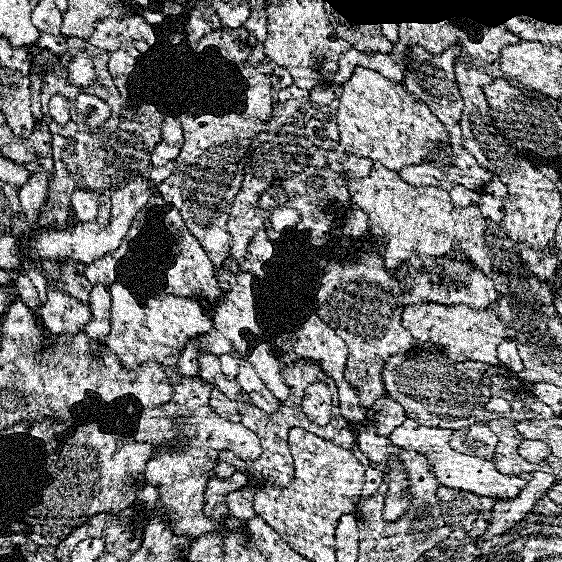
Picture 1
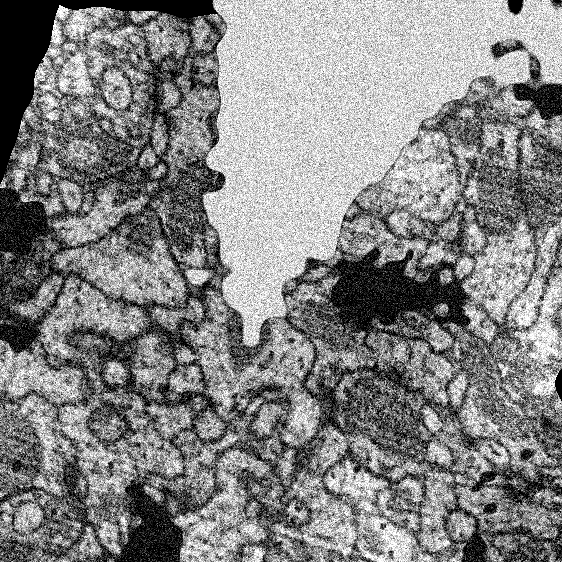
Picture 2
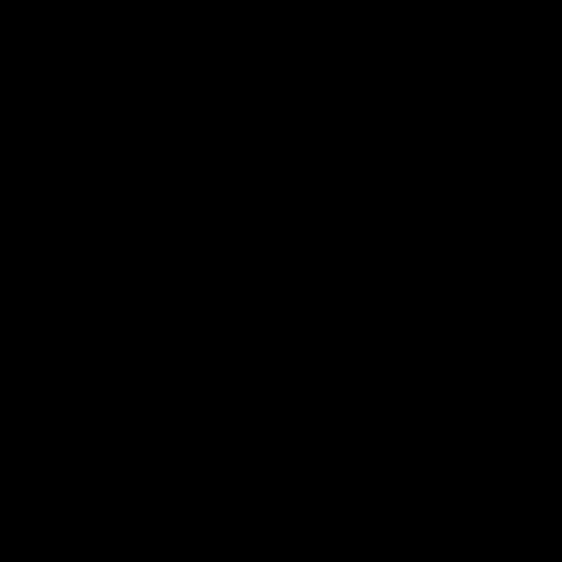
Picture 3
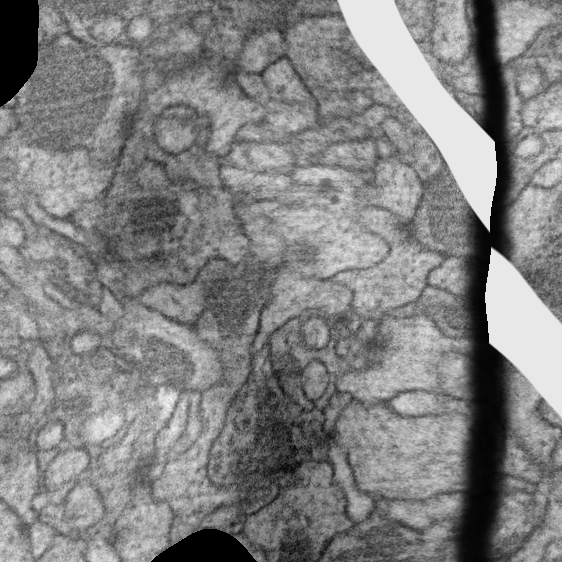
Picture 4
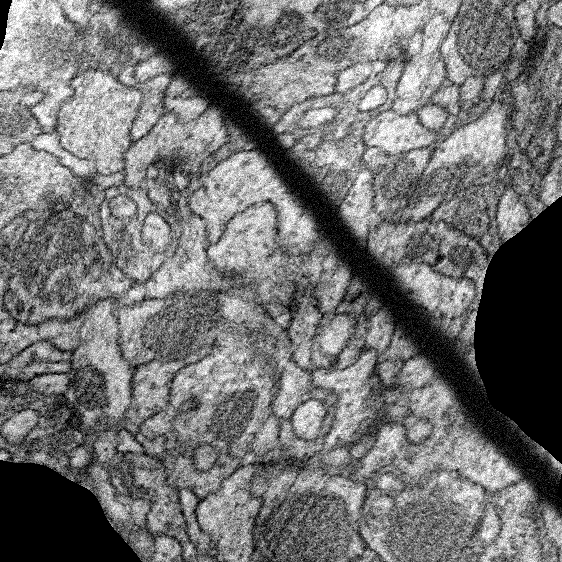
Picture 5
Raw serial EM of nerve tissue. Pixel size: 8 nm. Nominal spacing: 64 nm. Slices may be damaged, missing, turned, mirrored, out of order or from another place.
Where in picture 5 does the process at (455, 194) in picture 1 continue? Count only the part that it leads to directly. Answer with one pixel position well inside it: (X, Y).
(189, 109)

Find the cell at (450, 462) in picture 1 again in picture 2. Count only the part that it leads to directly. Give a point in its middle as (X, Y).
(393, 547)

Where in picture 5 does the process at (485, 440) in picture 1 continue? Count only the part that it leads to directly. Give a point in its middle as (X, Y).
(396, 180)

